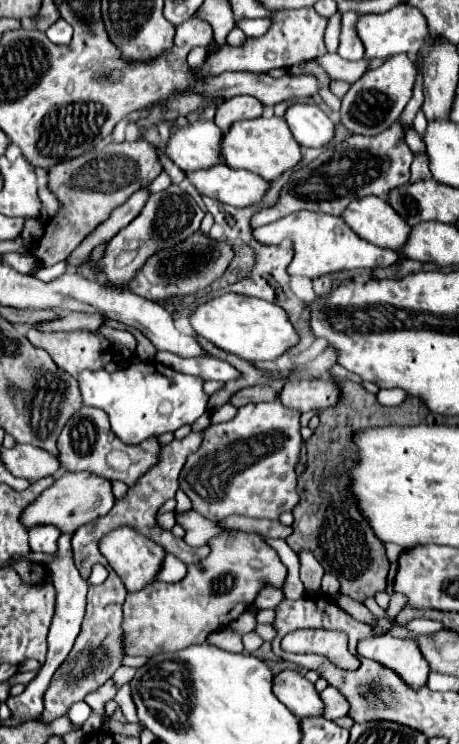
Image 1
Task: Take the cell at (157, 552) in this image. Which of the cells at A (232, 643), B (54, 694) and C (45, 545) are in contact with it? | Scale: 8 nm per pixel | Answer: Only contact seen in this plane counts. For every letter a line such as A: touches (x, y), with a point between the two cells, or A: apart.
A: apart
B: touches (119, 578)
C: apart

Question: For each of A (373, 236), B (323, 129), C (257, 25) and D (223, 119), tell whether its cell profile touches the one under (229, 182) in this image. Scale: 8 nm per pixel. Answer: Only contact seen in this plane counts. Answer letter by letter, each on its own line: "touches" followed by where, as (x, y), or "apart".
A: apart
B: apart
C: apart
D: apart

